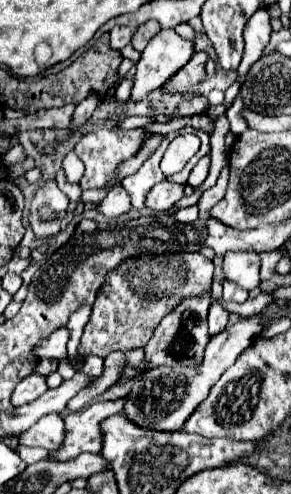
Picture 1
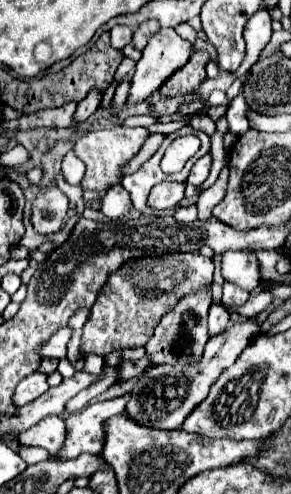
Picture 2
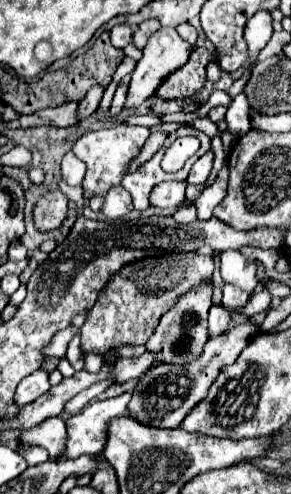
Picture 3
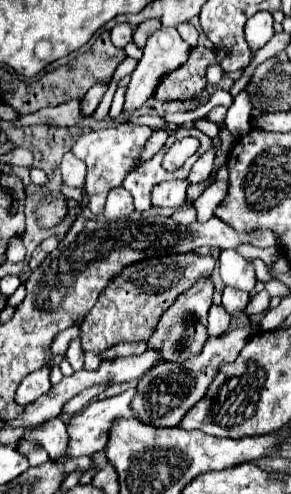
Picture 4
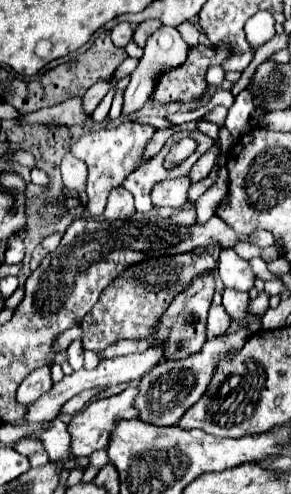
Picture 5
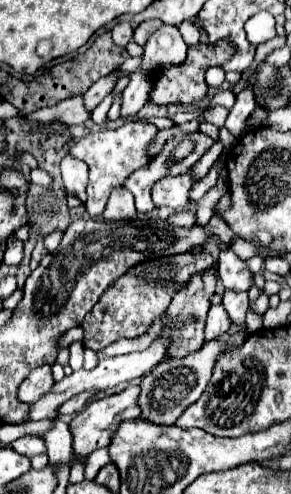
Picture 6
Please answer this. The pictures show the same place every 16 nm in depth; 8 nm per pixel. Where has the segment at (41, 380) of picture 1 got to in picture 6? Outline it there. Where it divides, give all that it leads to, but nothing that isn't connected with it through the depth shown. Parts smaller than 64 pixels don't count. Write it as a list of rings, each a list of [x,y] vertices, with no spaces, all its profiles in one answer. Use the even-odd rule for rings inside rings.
[[[40,366],[36,370],[32,370],[28,374],[28,378],[24,380],[24,384],[20,384],[20,400],[34,404],[38,402],[46,392],[50,392],[50,388],[54,386],[54,378],[52,378],[52,370],[50,366]]]

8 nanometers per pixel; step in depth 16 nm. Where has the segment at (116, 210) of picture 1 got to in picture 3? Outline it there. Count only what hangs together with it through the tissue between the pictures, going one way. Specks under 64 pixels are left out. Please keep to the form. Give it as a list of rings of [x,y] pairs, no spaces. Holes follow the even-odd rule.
[[[116,186],[108,192],[102,208],[102,213],[108,220],[118,220],[128,216],[134,210],[132,206],[132,196],[126,192],[122,186]]]

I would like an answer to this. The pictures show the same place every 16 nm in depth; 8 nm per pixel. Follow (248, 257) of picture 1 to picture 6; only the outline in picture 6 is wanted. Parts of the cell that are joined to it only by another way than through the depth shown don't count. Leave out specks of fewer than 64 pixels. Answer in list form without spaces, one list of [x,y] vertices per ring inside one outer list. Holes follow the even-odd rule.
[[[224,250],[218,256],[218,276],[226,290],[242,292],[250,288],[252,272],[248,270],[246,262],[240,260],[232,250]]]

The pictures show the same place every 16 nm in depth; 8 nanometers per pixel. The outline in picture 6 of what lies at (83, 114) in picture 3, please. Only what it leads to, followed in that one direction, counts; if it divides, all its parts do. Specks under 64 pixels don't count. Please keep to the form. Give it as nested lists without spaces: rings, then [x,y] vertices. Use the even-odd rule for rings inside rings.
[[[114,70],[112,74],[100,78],[96,84],[92,84],[92,86],[88,88],[88,92],[84,94],[84,104],[86,104],[86,108],[88,108],[88,110],[94,110],[94,108],[104,100],[104,96],[106,96],[108,92],[112,92],[112,88],[116,86],[116,82],[118,82],[118,70]]]

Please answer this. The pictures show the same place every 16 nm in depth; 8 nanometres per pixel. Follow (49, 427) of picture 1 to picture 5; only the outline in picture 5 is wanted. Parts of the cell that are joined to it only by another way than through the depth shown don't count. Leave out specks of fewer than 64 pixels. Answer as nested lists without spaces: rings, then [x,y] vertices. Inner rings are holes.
[[[54,418],[50,428],[46,432],[38,432],[38,434],[32,434],[32,436],[38,436],[44,446],[46,446],[46,452],[50,456],[50,462],[52,463],[65,463],[72,458],[70,456],[70,432],[68,432],[68,424],[62,422],[60,418]]]

